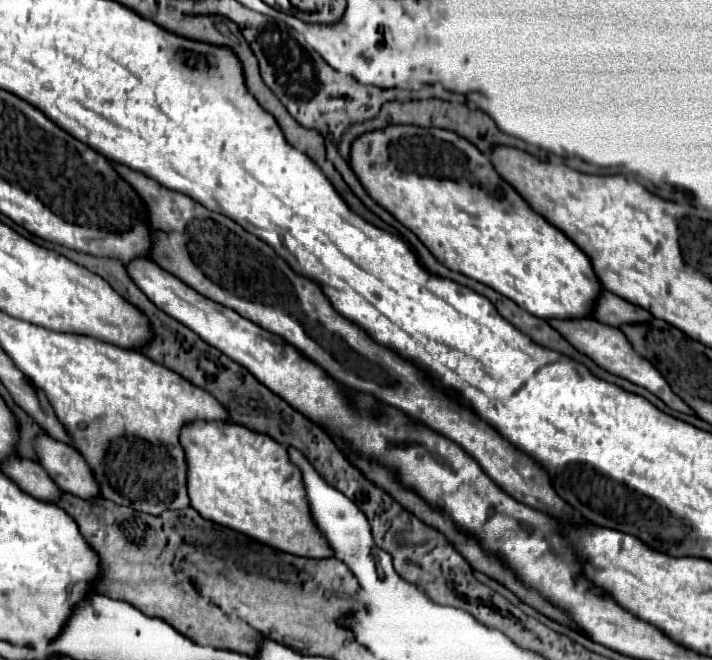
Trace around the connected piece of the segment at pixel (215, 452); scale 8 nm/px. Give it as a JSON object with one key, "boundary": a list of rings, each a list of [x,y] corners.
{"boundary":[[[192,421],[180,429],[180,443],[186,455],[188,465],[188,497],[190,505],[204,517],[218,525],[230,527],[234,531],[242,531],[252,539],[262,541],[274,549],[284,553],[300,555],[300,557],[332,557],[330,547],[326,547],[326,539],[314,521],[310,519],[310,509],[306,503],[306,493],[302,487],[302,475],[298,467],[294,467],[288,459],[286,447],[270,439],[268,435],[250,431],[238,423],[228,421]]]}

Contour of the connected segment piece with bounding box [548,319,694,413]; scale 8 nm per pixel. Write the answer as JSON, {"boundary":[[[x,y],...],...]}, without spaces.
{"boundary":[[[552,319],[552,321],[548,321],[552,327],[556,327],[556,331],[558,333],[562,333],[564,335],[564,339],[566,341],[570,341],[580,353],[584,353],[584,355],[588,355],[596,365],[600,365],[602,369],[606,369],[608,373],[612,373],[612,375],[618,375],[618,377],[622,377],[622,379],[628,379],[630,383],[634,383],[634,385],[640,385],[640,387],[644,387],[644,389],[648,389],[650,393],[654,393],[656,397],[660,397],[670,409],[674,409],[674,411],[680,411],[680,413],[694,413],[672,389],[670,389],[670,385],[666,383],[666,379],[662,377],[662,373],[648,361],[648,359],[644,359],[642,355],[638,355],[636,351],[634,351],[634,347],[632,347],[632,343],[628,341],[628,337],[620,331],[620,329],[616,329],[616,327],[606,327],[606,325],[602,325],[600,321],[596,321],[596,319],[570,319],[570,321],[558,321],[558,319]]]}

